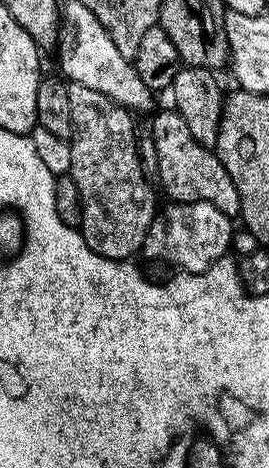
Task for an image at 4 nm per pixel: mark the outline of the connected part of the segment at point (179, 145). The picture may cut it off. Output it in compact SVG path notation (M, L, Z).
M166 107L162 113L156 113L152 114L153 161L157 165L161 189L170 197L168 200L173 203L211 203L211 207L219 207L223 215L236 218L241 211L239 191L235 191L235 183L231 183L231 175L227 175L216 152L191 135L183 115L179 115L176 109Z

